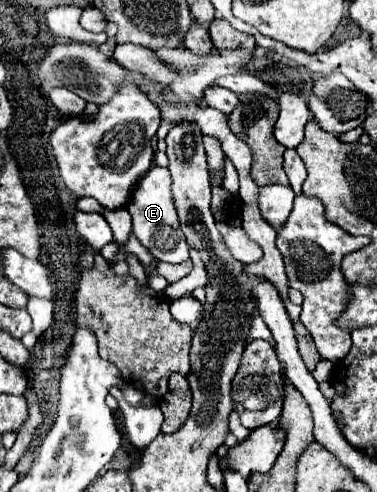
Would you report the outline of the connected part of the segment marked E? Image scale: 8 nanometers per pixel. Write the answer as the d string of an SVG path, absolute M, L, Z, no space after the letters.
M154 167L152 171L148 171L144 181L140 181L140 185L136 187L128 211L132 215L132 233L152 253L156 261L182 263L188 259L188 243L184 241L184 233L180 233L180 219L172 201L172 177L168 169Z

